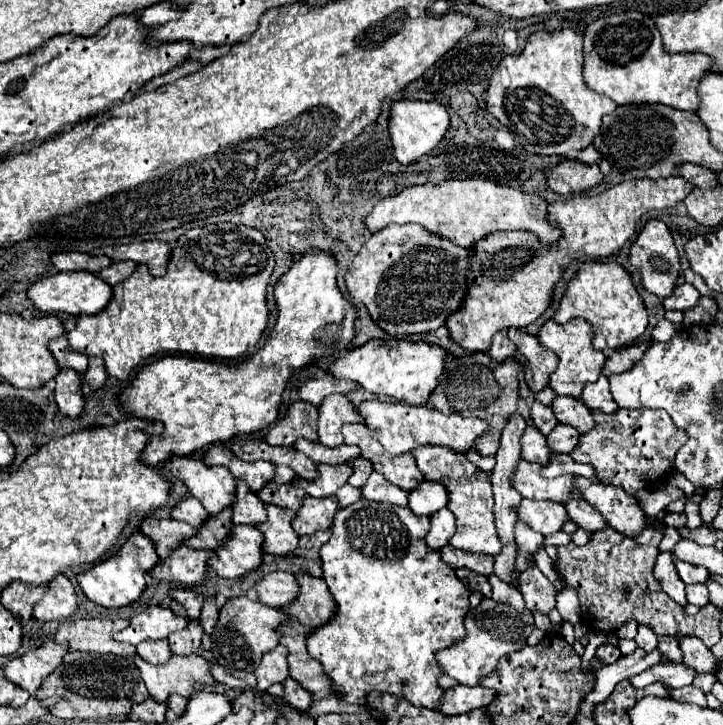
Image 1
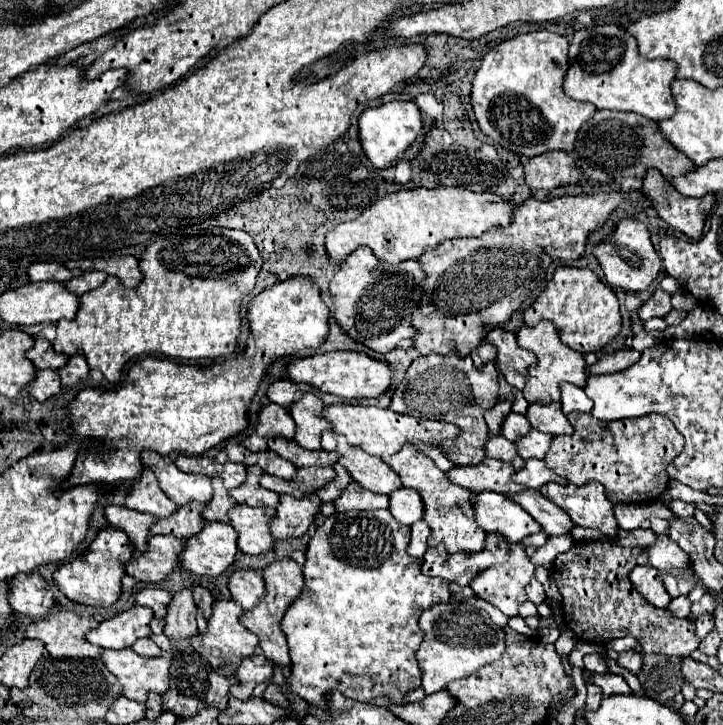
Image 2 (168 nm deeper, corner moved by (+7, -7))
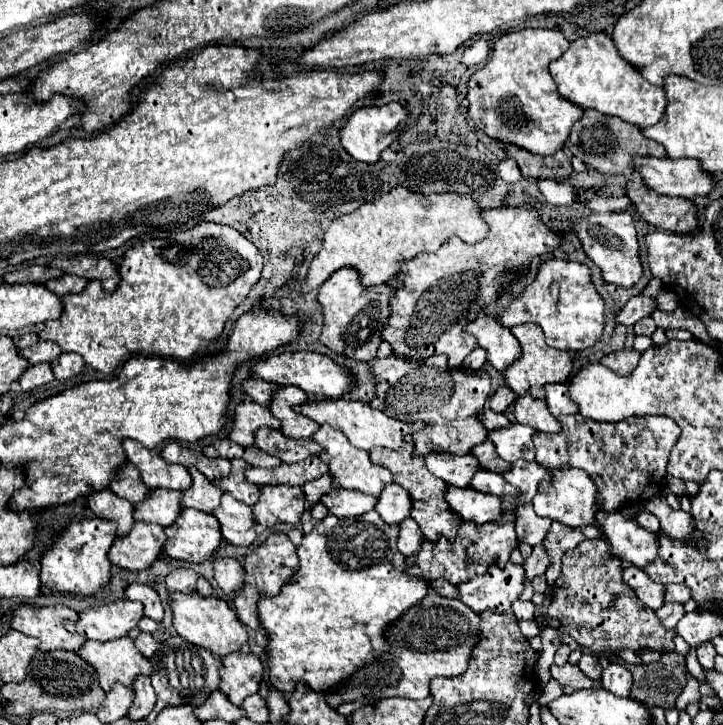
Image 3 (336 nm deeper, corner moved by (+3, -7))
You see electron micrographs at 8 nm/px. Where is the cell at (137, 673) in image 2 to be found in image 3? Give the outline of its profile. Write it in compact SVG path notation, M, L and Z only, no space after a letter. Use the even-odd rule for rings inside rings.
M127 636L109 642L87 640L77 654L97 670L105 692L109 692L115 682L131 688L137 676L151 676L155 670L151 660L145 658Z

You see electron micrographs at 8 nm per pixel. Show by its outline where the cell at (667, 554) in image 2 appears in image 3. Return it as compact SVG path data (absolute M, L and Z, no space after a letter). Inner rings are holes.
M619 512L599 514L599 526L611 544L613 554L629 560L633 566L645 568L659 556L659 540L653 532L643 530L635 520L625 520Z

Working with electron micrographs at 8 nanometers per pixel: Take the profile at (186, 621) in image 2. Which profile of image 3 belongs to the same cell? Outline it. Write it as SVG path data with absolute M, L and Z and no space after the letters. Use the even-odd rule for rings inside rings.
M177 568L167 576L167 590L171 592L183 592L183 594L191 594L195 592L195 582L197 582L197 574L189 568Z

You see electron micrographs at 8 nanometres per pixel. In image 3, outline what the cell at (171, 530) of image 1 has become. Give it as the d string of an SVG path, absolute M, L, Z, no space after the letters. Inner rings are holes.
M101 490L97 494L91 494L87 500L87 506L101 518L117 522L117 536L129 534L129 530L135 524L133 518L133 504L125 502L123 498L117 498L111 490Z

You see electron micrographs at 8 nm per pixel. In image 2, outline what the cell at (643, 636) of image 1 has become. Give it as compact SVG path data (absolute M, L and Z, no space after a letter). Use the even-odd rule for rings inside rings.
M621 652L619 658L617 658L617 664L623 666L623 668L627 668L633 674L637 674L641 670L641 666L643 666L641 662L643 662L641 654L635 654L635 652Z

